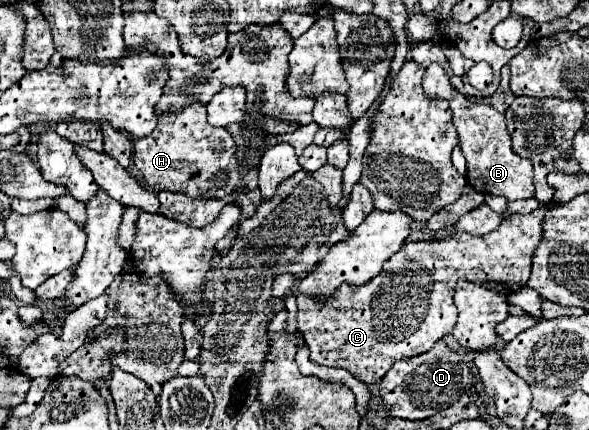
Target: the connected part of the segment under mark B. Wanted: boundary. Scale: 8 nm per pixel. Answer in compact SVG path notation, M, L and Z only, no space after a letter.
M431 64L423 76L423 90L429 100L447 100L453 110L453 122L461 140L461 150L467 160L467 184L481 194L505 196L509 202L521 198L533 198L533 166L529 160L517 156L511 150L505 116L489 104L477 104L465 98L449 80L441 64Z

